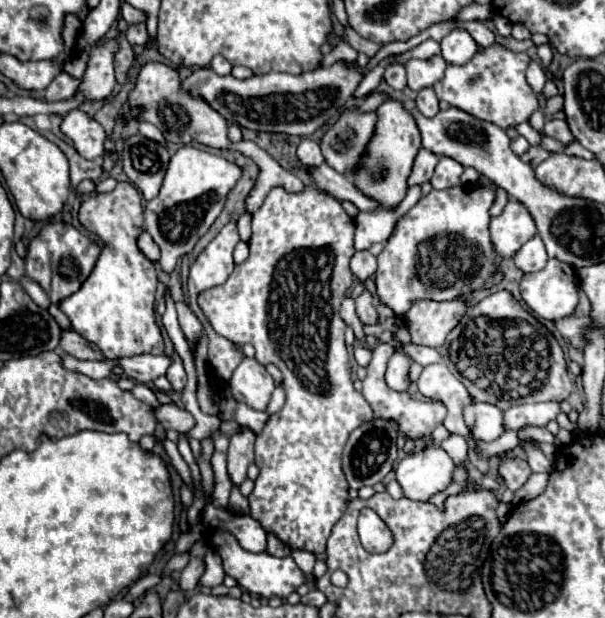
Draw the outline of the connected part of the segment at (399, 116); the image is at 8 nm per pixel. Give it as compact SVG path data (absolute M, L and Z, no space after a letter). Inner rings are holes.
M385 101L379 105L377 113L377 135L373 135L373 143L369 143L369 155L365 155L365 167L357 171L353 177L355 187L369 195L369 199L381 203L383 209L393 211L407 195L407 179L411 175L411 167L417 151L421 149L421 135L417 131L415 119L411 113L397 101Z

